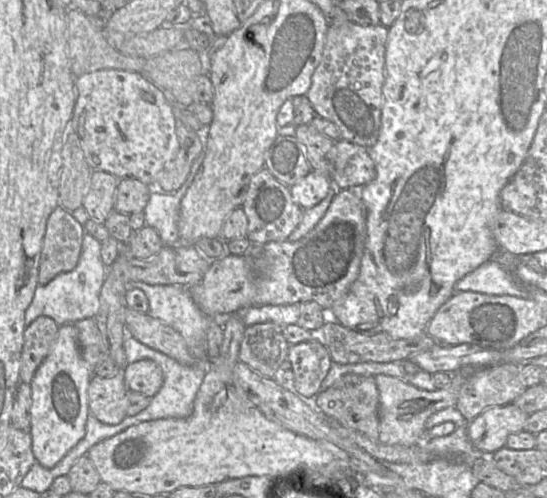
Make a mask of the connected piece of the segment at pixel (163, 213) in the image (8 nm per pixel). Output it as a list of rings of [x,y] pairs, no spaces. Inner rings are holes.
[[[182,184],[172,195],[151,193],[143,210],[145,224],[153,227],[165,246],[181,243],[177,228],[180,202],[190,184]]]

